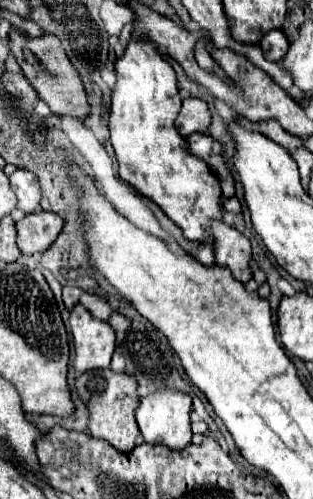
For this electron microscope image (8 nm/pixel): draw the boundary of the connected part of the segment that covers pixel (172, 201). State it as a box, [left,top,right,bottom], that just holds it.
[111,40,253,284]

